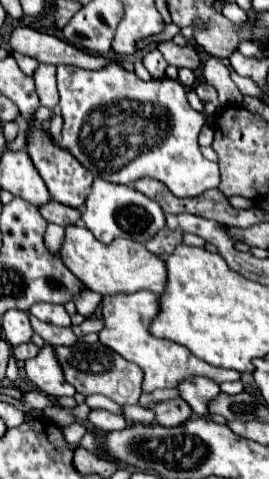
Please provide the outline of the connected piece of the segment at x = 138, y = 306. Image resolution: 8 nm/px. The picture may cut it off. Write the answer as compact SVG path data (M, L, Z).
M138 292L138 294L122 294L114 298L102 298L102 316L104 316L104 330L98 334L100 342L126 360L138 364L144 372L144 382L142 382L142 392L150 394L158 388L176 388L180 382L194 378L194 376L204 376L214 380L216 384L222 382L234 382L240 380L240 372L236 370L226 370L226 368L216 368L210 366L180 344L174 344L170 340L156 338L150 332L152 320L160 312L160 302L158 296L152 292Z

